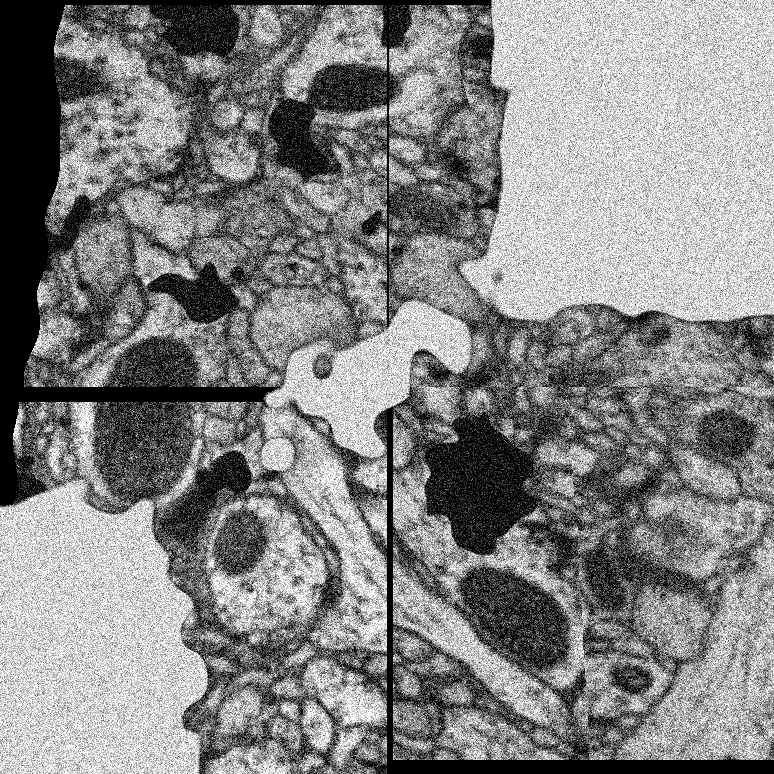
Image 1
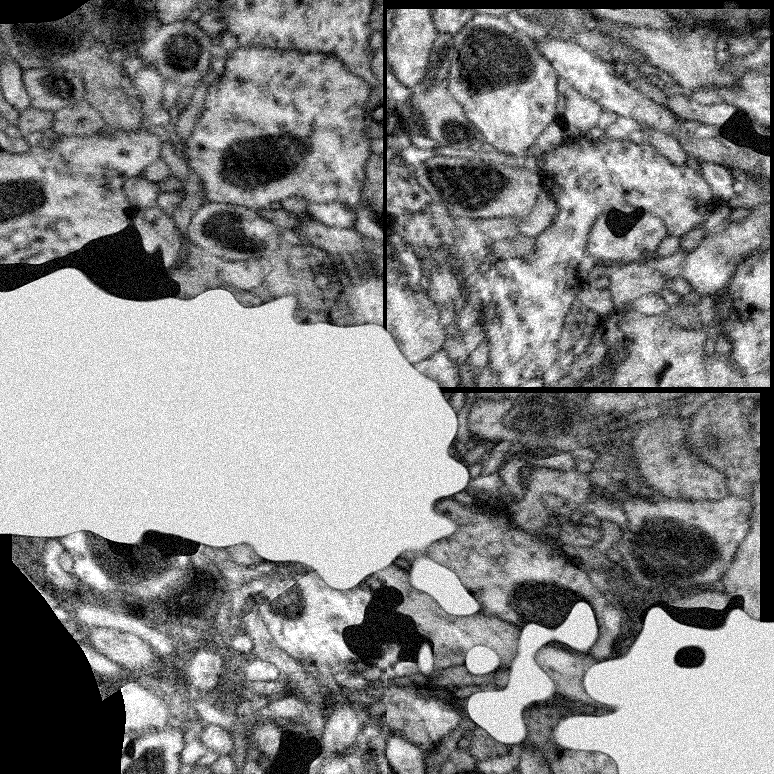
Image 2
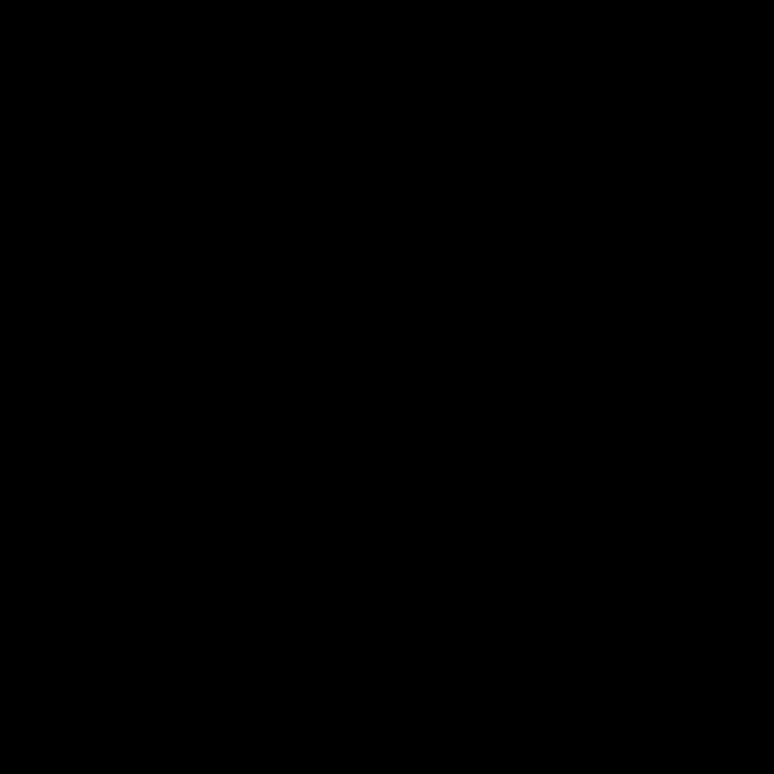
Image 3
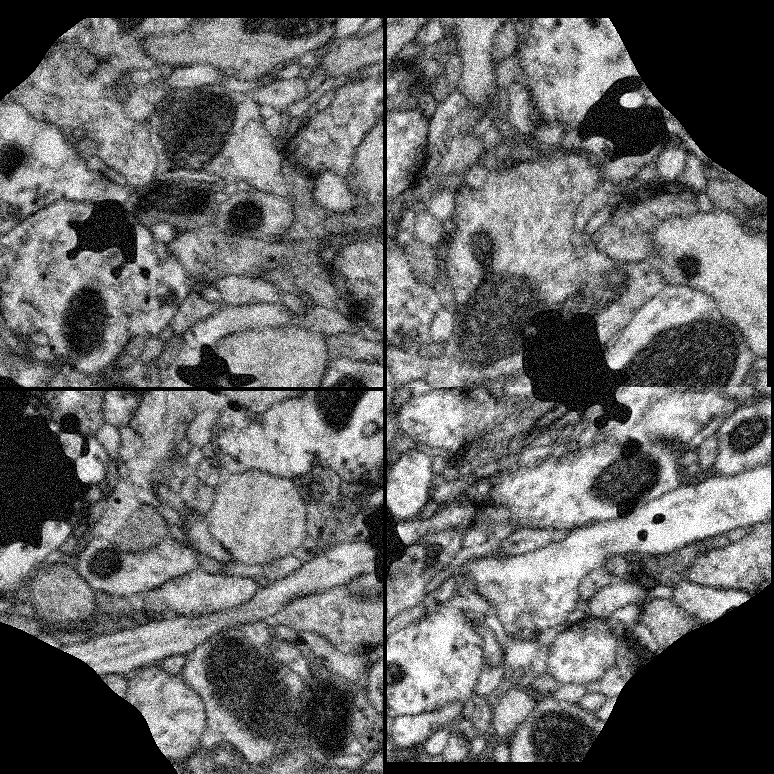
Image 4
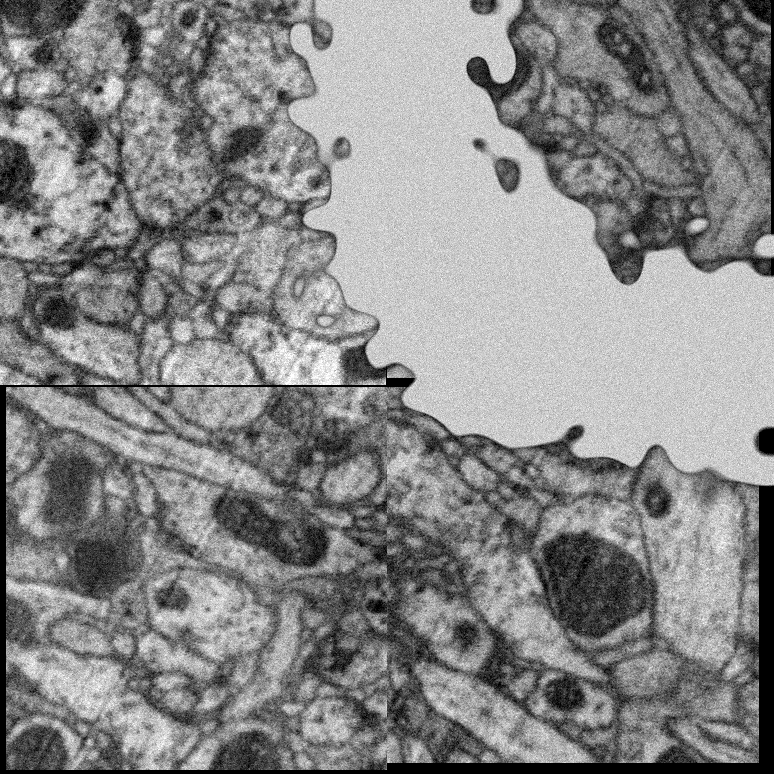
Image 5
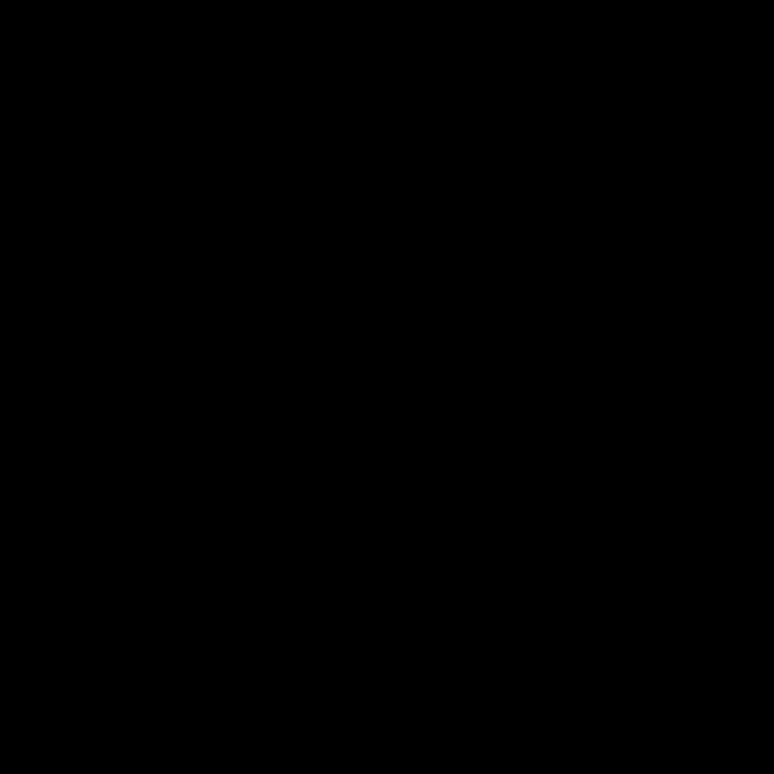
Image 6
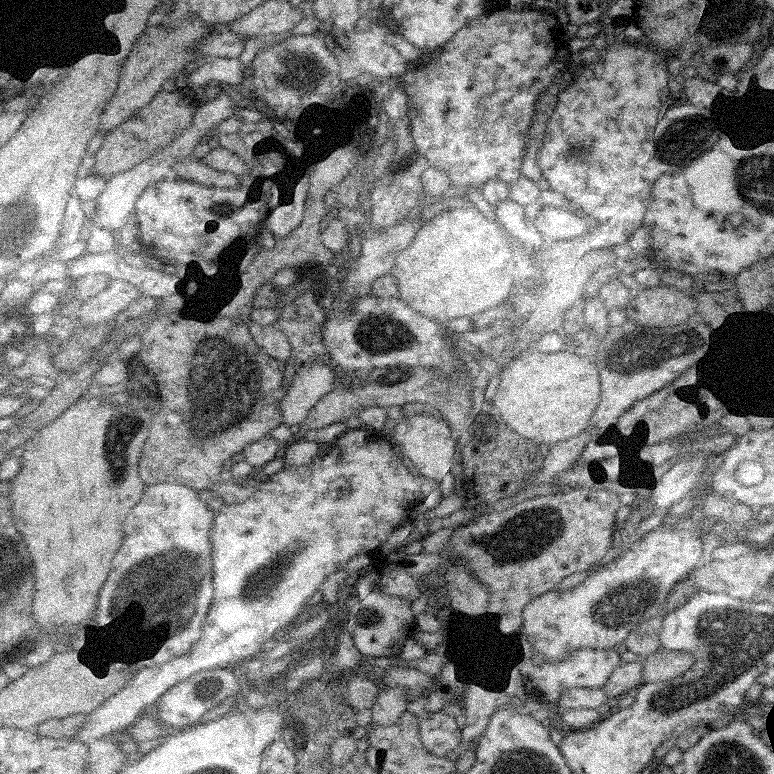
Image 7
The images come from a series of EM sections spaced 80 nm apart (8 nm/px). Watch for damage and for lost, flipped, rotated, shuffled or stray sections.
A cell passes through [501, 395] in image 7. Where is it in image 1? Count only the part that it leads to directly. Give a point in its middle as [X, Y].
[303, 330]

